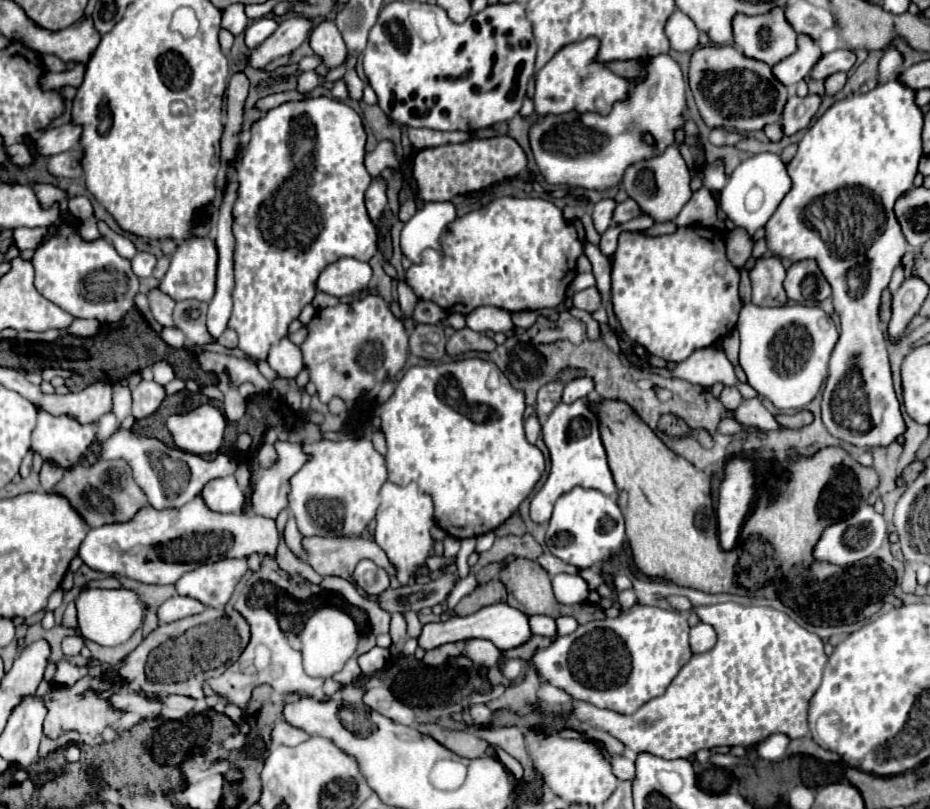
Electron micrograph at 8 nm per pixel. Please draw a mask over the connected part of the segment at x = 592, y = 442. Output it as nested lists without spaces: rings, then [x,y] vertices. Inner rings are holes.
[[[595,394],[579,398],[573,404],[559,402],[557,408],[541,424],[541,436],[543,436],[543,442],[549,450],[549,458],[551,458],[551,472],[549,472],[545,484],[541,486],[541,490],[533,496],[531,506],[529,506],[531,520],[537,524],[547,524],[551,514],[553,514],[553,506],[555,506],[557,498],[575,486],[595,488],[607,496],[617,494],[611,470],[607,466],[605,448],[603,448],[601,438],[599,438],[597,418],[589,410],[589,402],[593,402],[593,400],[597,400]]]

